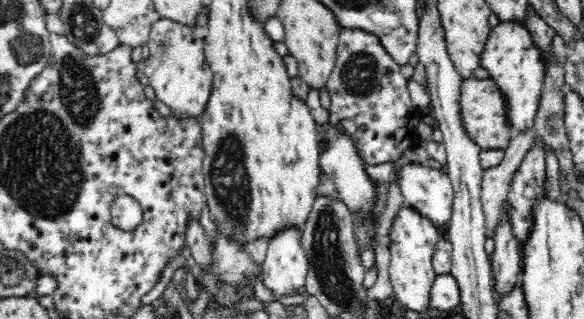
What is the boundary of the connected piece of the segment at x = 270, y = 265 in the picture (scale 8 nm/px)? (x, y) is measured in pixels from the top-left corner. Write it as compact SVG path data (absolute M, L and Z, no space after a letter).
M291 223L277 229L268 240L268 249L263 264L261 280L263 285L273 292L275 298L292 296L305 290L303 286L306 281L309 262L301 242L302 236L303 228L301 228L301 225Z

